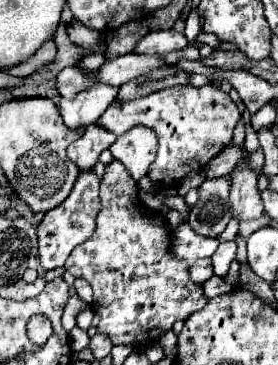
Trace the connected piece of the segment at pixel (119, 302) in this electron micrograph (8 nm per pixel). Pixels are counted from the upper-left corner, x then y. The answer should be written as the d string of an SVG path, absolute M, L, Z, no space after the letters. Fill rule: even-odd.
M112 160L110 164L106 164L102 186L100 186L100 210L98 210L94 234L86 242L82 242L82 246L76 246L70 252L70 258L66 260L66 270L72 276L90 282L94 290L92 308L94 312L100 314L98 332L108 334L112 344L132 344L134 348L148 348L166 330L170 330L176 320L186 320L190 314L204 308L208 298L204 296L202 286L190 280L188 268L172 258L170 228L166 218L150 208L148 208L148 216L144 216L138 190L130 190L130 182L134 182L134 178L130 178L122 162ZM104 182L112 182L112 184L104 190Z

